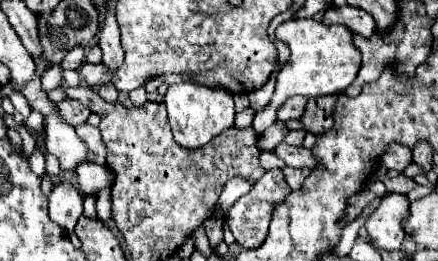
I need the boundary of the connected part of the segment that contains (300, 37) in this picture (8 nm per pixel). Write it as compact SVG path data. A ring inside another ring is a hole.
M291 19L277 27L275 37L289 47L291 55L277 75L277 87L271 97L271 103L263 111L255 113L251 127L257 135L261 135L269 125L275 123L277 109L285 103L285 99L293 95L303 95L309 99L343 93L355 81L357 71L361 67L361 53L355 49L353 33L345 25L327 27L315 19Z

